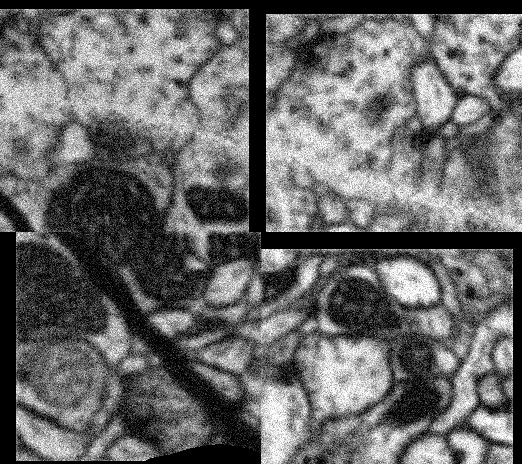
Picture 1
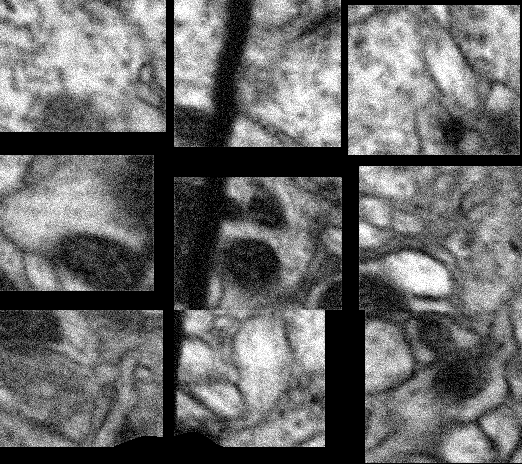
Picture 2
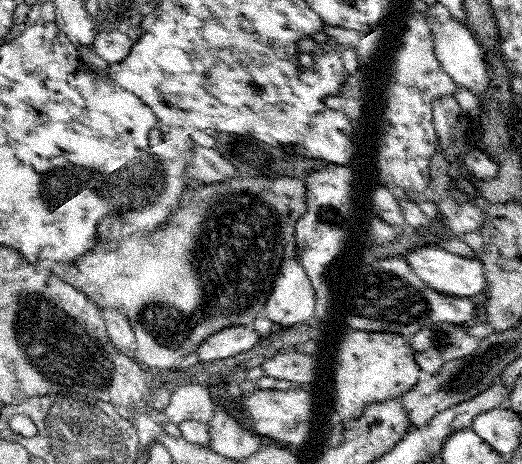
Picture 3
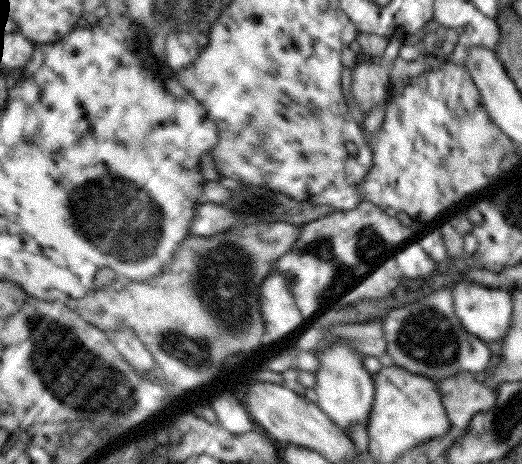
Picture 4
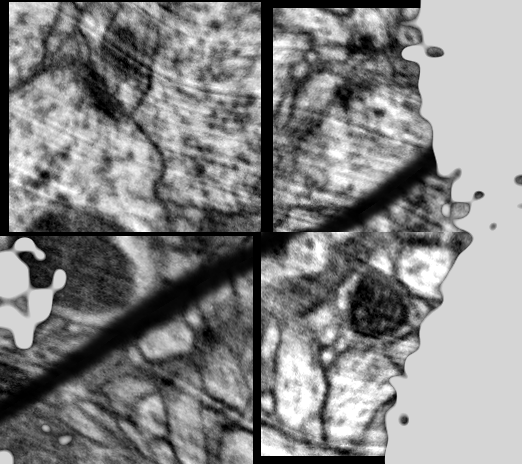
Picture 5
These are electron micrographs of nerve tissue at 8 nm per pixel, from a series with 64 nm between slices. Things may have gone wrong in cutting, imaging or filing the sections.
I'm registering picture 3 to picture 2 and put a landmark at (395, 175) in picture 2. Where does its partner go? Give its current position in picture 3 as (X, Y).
(407, 166)

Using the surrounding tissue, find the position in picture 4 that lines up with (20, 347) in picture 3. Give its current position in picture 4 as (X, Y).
(35, 377)

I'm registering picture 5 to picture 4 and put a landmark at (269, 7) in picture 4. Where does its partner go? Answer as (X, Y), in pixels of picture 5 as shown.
(196, 44)

